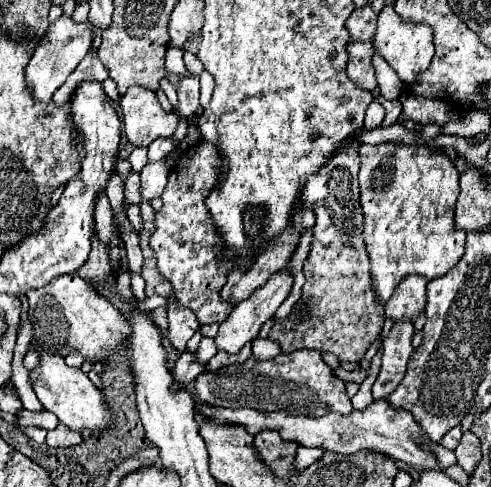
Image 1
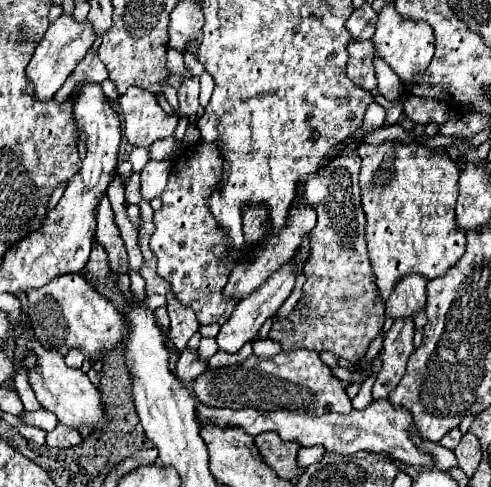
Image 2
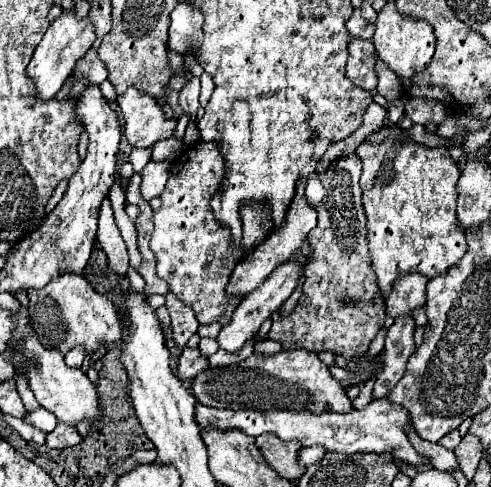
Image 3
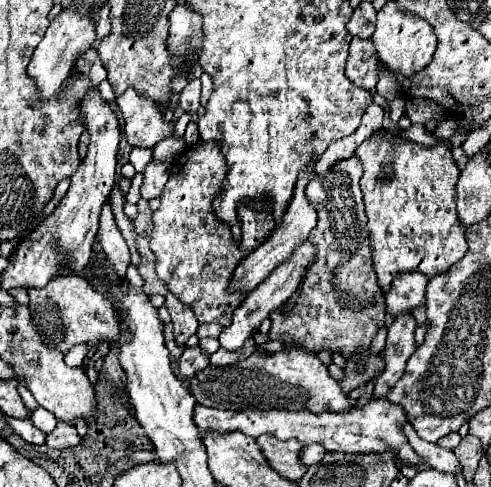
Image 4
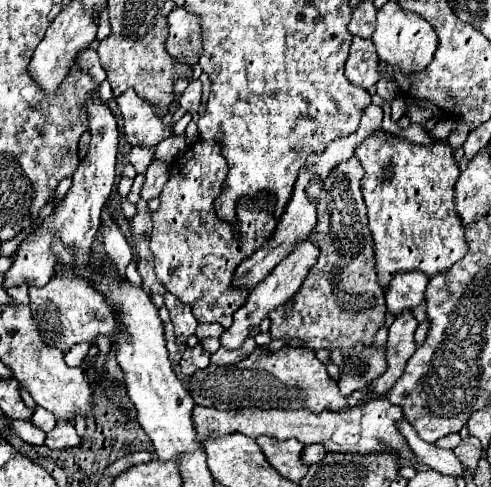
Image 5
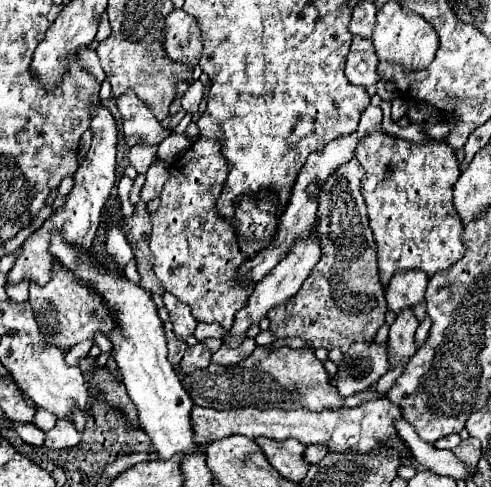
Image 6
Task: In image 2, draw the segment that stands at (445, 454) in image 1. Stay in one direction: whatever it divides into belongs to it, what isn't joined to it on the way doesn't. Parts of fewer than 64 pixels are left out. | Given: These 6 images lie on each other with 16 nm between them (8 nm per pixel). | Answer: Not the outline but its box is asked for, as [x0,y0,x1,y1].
[412,438,458,470]

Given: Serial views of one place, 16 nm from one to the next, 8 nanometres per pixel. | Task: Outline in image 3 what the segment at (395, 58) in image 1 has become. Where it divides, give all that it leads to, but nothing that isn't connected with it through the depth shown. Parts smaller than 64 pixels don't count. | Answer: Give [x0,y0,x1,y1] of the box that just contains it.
[372,2,436,78]

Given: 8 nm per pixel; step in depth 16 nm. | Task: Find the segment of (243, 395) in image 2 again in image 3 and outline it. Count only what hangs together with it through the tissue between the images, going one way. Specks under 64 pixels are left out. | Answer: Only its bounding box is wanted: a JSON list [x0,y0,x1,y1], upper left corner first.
[190,348,352,414]

